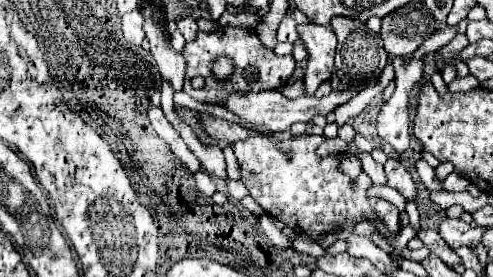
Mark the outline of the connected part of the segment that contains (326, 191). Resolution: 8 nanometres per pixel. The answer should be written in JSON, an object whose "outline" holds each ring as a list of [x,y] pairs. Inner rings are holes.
{"outline":[[[265,135],[249,137],[247,141],[233,143],[235,157],[241,165],[241,181],[249,189],[251,197],[275,219],[285,225],[305,231],[311,223],[345,223],[345,221],[363,221],[363,219],[381,219],[393,233],[399,231],[399,209],[385,199],[367,195],[371,185],[369,177],[361,173],[351,181],[345,173],[337,169],[339,159],[317,157],[315,149],[325,141],[323,135],[297,135],[287,141],[273,141]],[[293,151],[293,159],[287,161],[285,153]]]}

